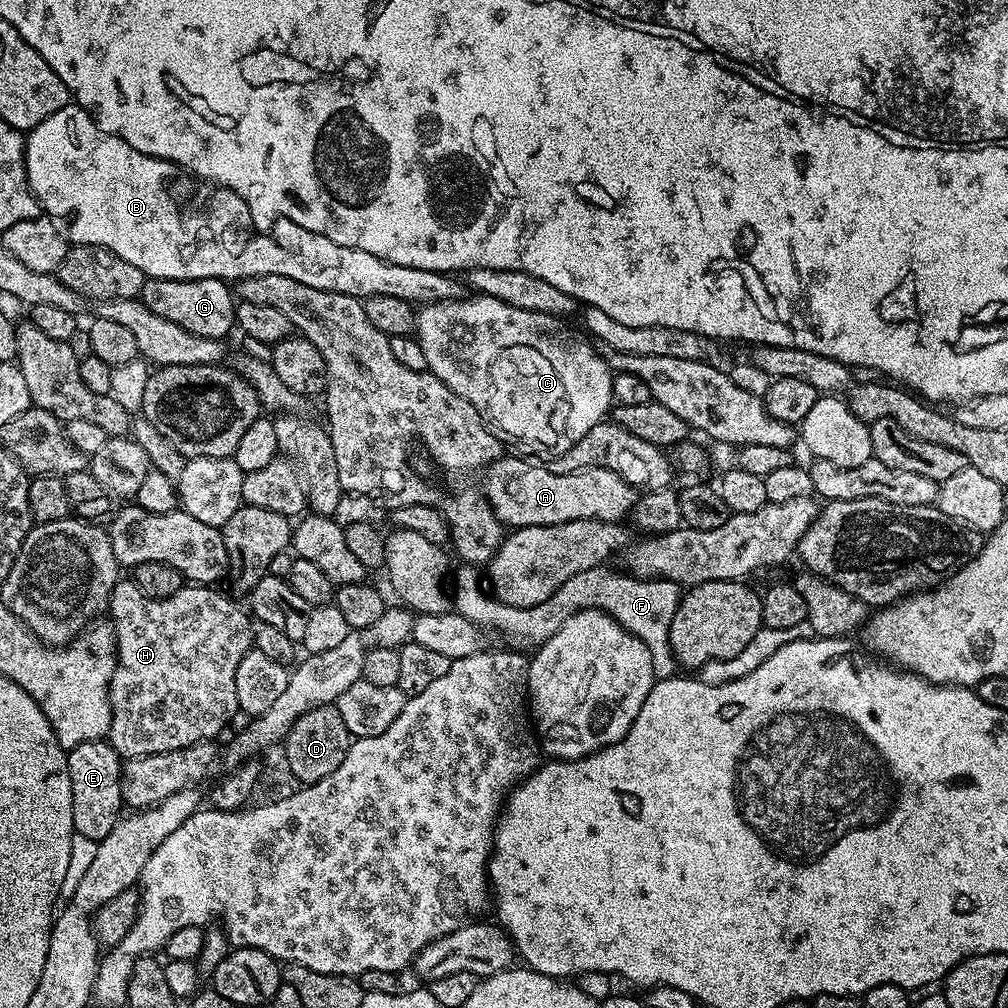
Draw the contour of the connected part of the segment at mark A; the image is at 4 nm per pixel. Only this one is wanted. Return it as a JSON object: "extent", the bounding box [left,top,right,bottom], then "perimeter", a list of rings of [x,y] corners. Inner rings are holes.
{"extent":[483,454,637,529],"perimeter":[[[504,454],[483,469],[483,494],[497,520],[509,529],[554,526],[575,520],[620,522],[636,507],[637,489],[610,470],[583,468],[581,472],[554,474],[551,468],[540,464]]]}

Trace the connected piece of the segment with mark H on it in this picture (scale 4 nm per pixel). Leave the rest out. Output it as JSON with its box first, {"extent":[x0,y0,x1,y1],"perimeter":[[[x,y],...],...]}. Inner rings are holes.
{"extent":[106,578,253,760],"perimeter":[[[131,578],[117,579],[114,590],[112,591],[112,597],[108,599],[110,623],[116,629],[116,669],[110,682],[112,725],[110,726],[106,739],[108,743],[114,746],[114,750],[124,760],[133,760],[139,756],[153,756],[154,754],[169,752],[170,750],[182,750],[195,744],[201,744],[204,740],[215,741],[217,739],[216,735],[222,730],[224,732],[229,727],[231,715],[237,709],[234,674],[238,674],[238,662],[242,662],[242,658],[247,652],[253,651],[253,621],[245,609],[244,613],[231,600],[231,598],[233,599],[231,595],[228,595],[229,597],[223,596],[222,593],[216,591],[220,590],[212,586],[185,586],[178,590],[178,594],[174,594],[170,598],[155,600],[146,594],[142,594],[142,590],[138,590],[138,586]]]}

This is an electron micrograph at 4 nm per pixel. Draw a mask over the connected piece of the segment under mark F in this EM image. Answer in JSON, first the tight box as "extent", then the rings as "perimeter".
{"extent":[454,566,681,678],"perimeter":[[[460,566],[460,569],[457,572],[455,569],[454,572],[454,582],[460,585],[460,604],[455,607],[455,611],[482,630],[489,633],[501,632],[512,642],[513,649],[535,650],[554,635],[566,618],[582,610],[597,608],[598,611],[605,612],[607,616],[617,620],[627,632],[634,634],[644,643],[646,650],[650,650],[654,674],[658,678],[671,677],[677,671],[678,665],[675,656],[672,655],[668,631],[672,616],[680,605],[681,585],[669,580],[640,580],[627,571],[615,572],[608,567],[612,566],[582,570],[574,574],[574,578],[562,582],[560,589],[550,598],[546,598],[546,602],[533,608],[519,608],[502,603],[485,589],[484,593],[480,589],[480,580],[476,577],[477,569],[472,566]]]}

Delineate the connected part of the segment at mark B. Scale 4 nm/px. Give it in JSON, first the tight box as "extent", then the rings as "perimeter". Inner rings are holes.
{"extent":[24,102,466,306],"perimeter":[[[69,102],[62,110],[58,110],[58,114],[50,114],[50,118],[38,122],[38,126],[31,128],[24,141],[24,161],[26,162],[28,184],[32,188],[33,194],[36,195],[36,201],[40,204],[41,209],[52,218],[69,216],[72,219],[68,224],[68,228],[66,224],[66,235],[73,245],[93,244],[99,248],[110,250],[114,254],[118,254],[118,258],[122,258],[122,262],[130,262],[130,266],[138,266],[138,270],[142,270],[145,277],[153,280],[157,280],[158,278],[170,278],[171,280],[214,278],[215,280],[223,280],[225,282],[239,282],[251,276],[282,274],[285,278],[294,278],[294,282],[306,282],[306,286],[314,286],[314,290],[330,290],[338,294],[350,294],[351,296],[361,298],[389,296],[390,298],[404,300],[413,306],[441,304],[447,300],[462,300],[466,296],[465,285],[461,281],[460,285],[456,281],[459,279],[455,275],[446,272],[435,272],[434,270],[418,270],[414,266],[391,264],[382,258],[374,258],[374,254],[366,254],[366,250],[354,250],[350,246],[338,246],[334,242],[330,242],[330,238],[326,238],[322,234],[314,234],[305,228],[293,227],[291,230],[288,230],[292,232],[282,233],[277,240],[272,236],[259,236],[256,233],[259,231],[257,231],[252,223],[252,212],[246,206],[244,199],[238,194],[234,194],[229,188],[221,188],[219,186],[211,188],[205,186],[192,173],[185,172],[183,168],[179,168],[178,165],[170,163],[169,160],[154,158],[153,156],[147,156],[138,150],[134,150],[134,146],[130,146],[130,142],[126,142],[117,136],[111,136],[109,132],[103,132],[92,121],[91,114],[75,102]]]}

